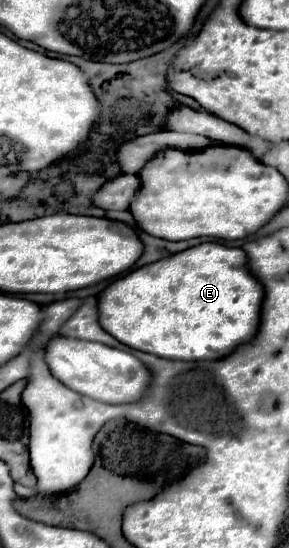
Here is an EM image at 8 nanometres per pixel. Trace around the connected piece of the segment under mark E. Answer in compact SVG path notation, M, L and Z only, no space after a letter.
M200 243L162 261L130 271L122 279L110 283L98 295L100 325L130 349L152 353L178 361L216 361L232 355L240 345L250 343L258 335L260 305L264 303L264 287L252 277L248 257L242 249L220 243Z

